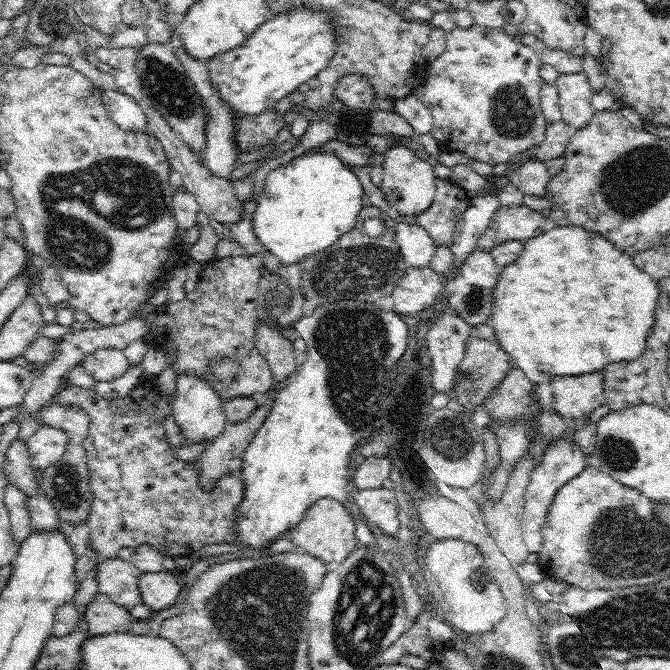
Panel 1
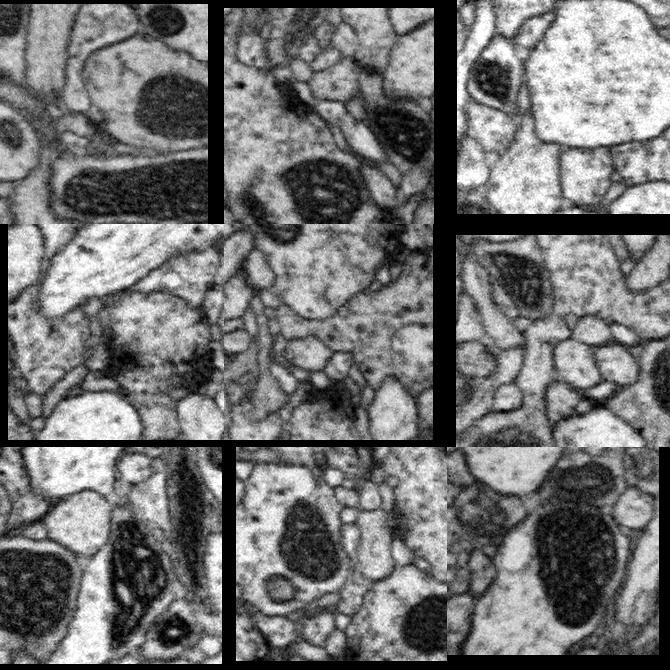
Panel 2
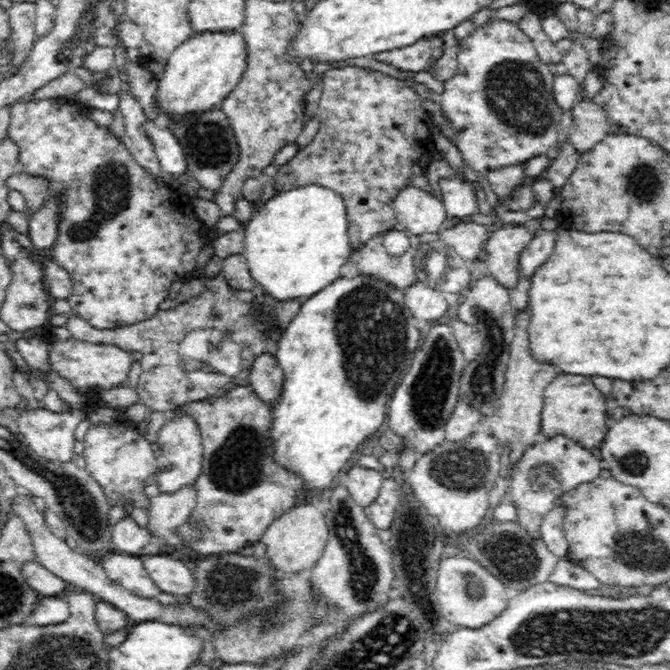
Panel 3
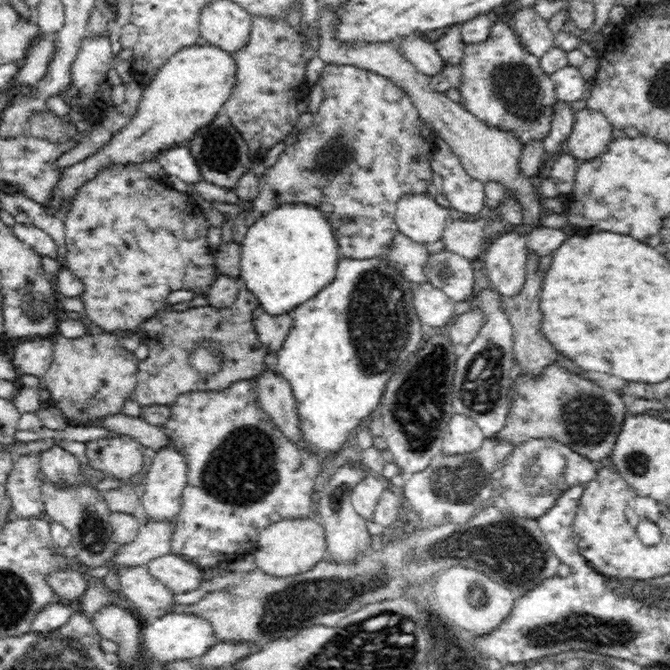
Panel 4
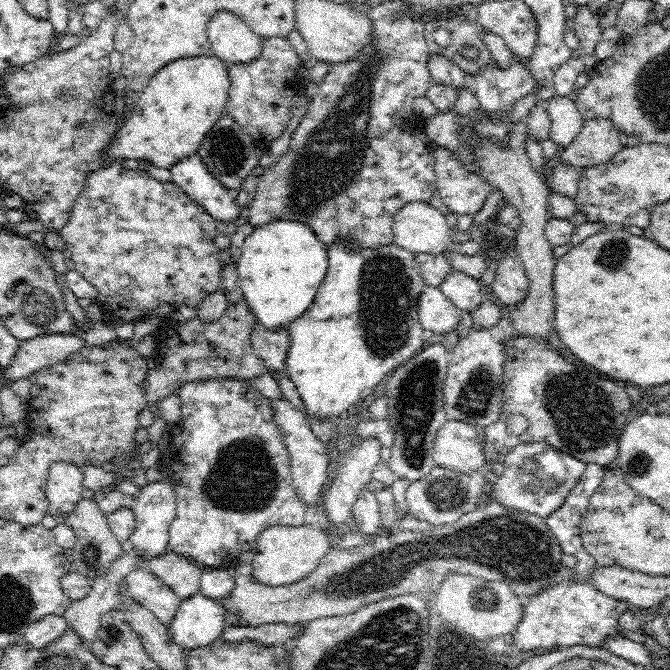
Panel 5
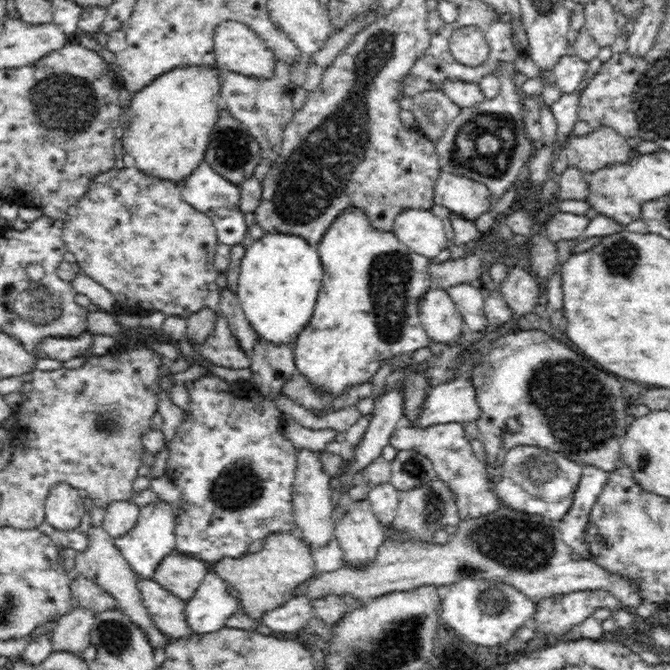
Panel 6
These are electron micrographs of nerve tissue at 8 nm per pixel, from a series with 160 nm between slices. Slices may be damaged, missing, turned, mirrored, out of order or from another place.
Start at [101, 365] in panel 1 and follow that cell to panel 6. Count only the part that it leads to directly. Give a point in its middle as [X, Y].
[84, 426]

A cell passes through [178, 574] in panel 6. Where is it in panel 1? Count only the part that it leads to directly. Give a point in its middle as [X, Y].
[160, 590]

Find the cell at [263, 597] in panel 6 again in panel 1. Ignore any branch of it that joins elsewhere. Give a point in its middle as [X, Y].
[327, 532]

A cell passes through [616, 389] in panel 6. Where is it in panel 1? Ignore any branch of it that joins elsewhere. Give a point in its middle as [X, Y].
[577, 396]

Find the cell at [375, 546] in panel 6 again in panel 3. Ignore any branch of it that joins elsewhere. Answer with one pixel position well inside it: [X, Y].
[363, 484]

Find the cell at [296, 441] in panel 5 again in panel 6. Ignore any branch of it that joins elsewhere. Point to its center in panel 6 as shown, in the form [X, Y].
[313, 508]

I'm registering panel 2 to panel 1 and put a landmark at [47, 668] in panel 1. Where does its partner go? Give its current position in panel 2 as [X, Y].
[495, 446]

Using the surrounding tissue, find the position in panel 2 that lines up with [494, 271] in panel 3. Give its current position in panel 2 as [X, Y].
[503, 38]

